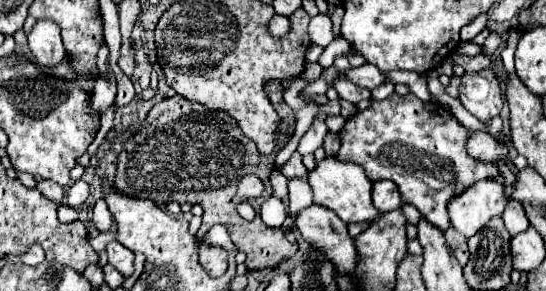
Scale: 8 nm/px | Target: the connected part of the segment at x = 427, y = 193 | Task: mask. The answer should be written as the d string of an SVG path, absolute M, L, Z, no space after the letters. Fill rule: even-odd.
M391 94L391 98L387 98L387 100L371 102L371 108L351 116L345 122L339 136L341 136L341 148L337 152L339 160L349 160L349 162L355 162L355 164L363 166L365 174L371 182L377 182L377 180L383 180L383 178L393 180L399 186L403 202L413 204L433 226L437 226L443 232L451 226L449 212L447 212L447 204L449 204L451 198L463 194L475 182L493 180L493 178L501 176L497 164L473 160L473 156L467 154L469 130L449 112L449 108L445 108L437 102L427 102L425 104L423 100L415 98L413 94L407 94L405 98L397 96L397 94ZM411 176L413 176L413 182L417 180L417 188L415 188L415 184L405 186Z

